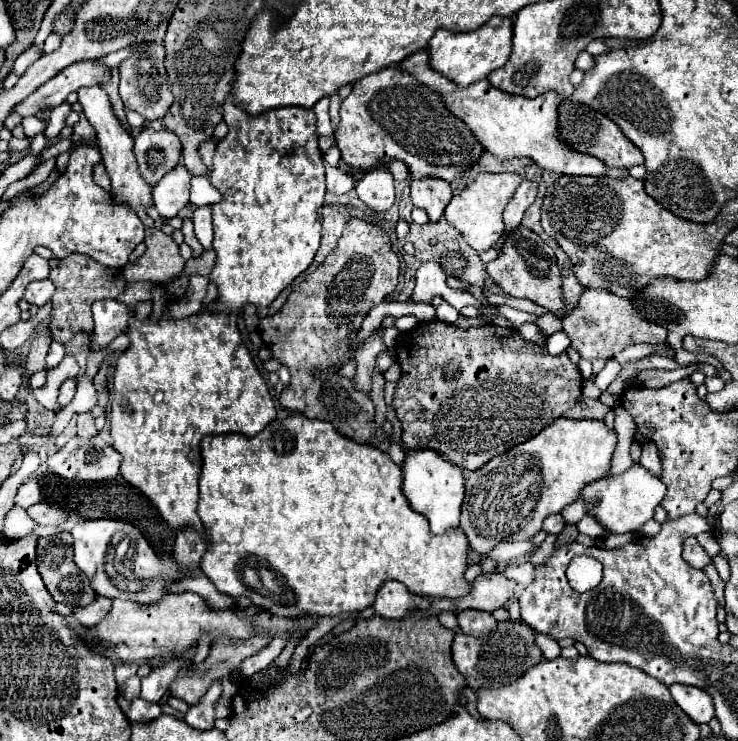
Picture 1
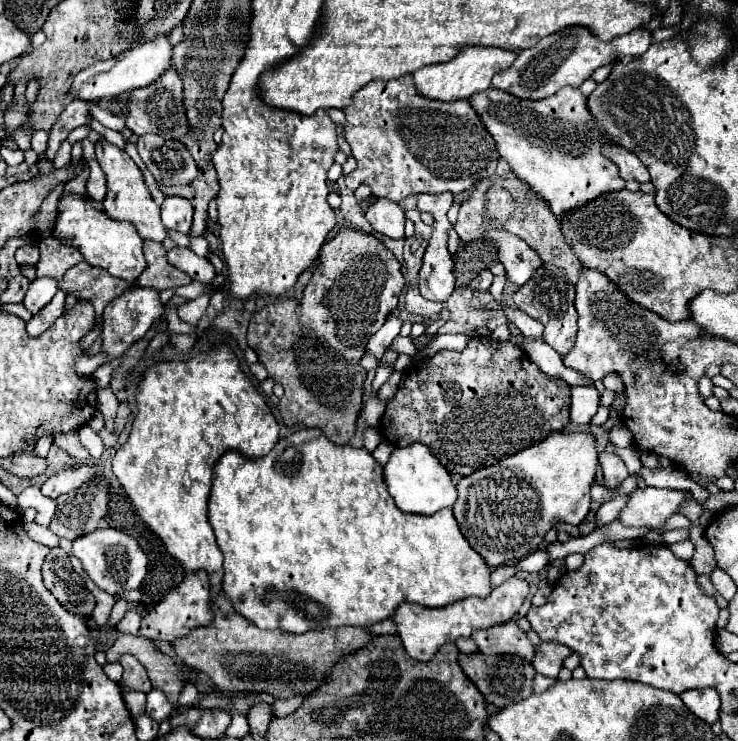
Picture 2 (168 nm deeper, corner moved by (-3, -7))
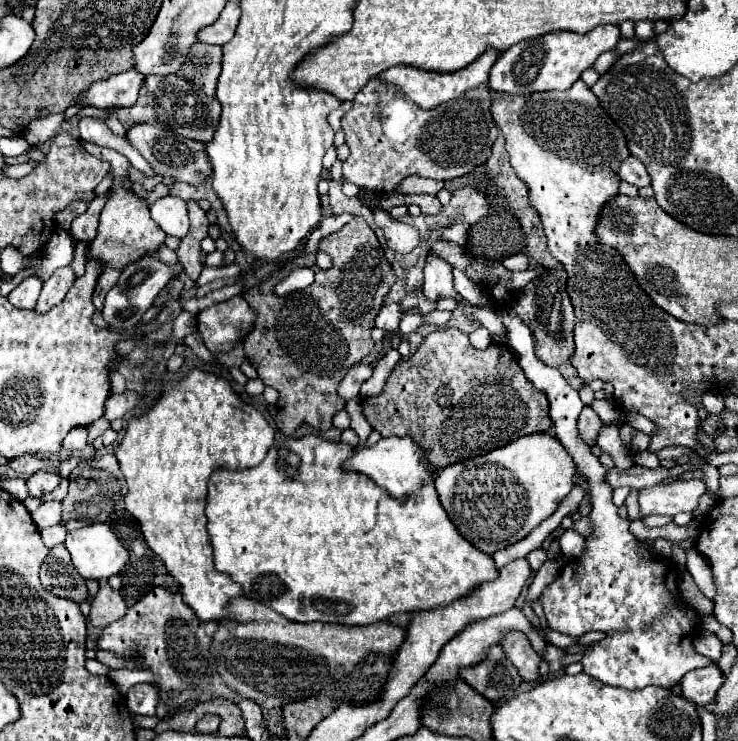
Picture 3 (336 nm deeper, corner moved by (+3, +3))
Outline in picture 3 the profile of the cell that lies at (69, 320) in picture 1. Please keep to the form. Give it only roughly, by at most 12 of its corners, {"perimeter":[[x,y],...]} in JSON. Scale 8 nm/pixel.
{"perimeter":[[104,268],[94,290],[94,306],[102,310],[104,296],[116,286],[120,272]]}

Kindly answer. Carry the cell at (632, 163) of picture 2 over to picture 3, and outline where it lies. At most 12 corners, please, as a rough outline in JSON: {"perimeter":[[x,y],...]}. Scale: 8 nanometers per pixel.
{"perimeter":[[634,156],[620,166],[620,180],[636,186],[650,186],[650,176]]}

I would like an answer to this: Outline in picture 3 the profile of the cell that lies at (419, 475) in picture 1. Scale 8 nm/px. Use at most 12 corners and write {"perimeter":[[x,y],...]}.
{"perimeter":[[408,436],[360,442],[342,468],[394,498],[434,484]]}

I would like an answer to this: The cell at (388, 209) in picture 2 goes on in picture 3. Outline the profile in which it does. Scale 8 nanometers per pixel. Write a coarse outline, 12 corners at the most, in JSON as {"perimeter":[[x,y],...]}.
{"perimeter":[[374,210],[374,220],[384,230],[388,248],[408,254],[420,242],[410,224]]}

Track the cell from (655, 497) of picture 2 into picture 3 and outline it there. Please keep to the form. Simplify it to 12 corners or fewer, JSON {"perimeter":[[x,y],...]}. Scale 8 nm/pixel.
{"perimeter":[[698,478],[640,490],[642,516],[694,512],[706,484]]}

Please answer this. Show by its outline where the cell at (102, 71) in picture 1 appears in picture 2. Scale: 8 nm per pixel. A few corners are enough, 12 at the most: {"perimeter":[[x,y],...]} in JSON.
{"perimeter":[[166,36],[78,72],[80,100],[122,96],[170,68]]}

